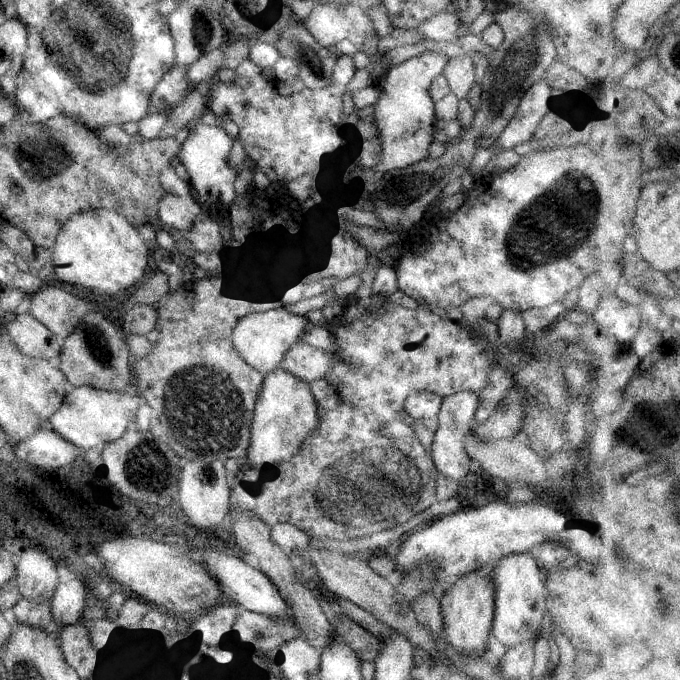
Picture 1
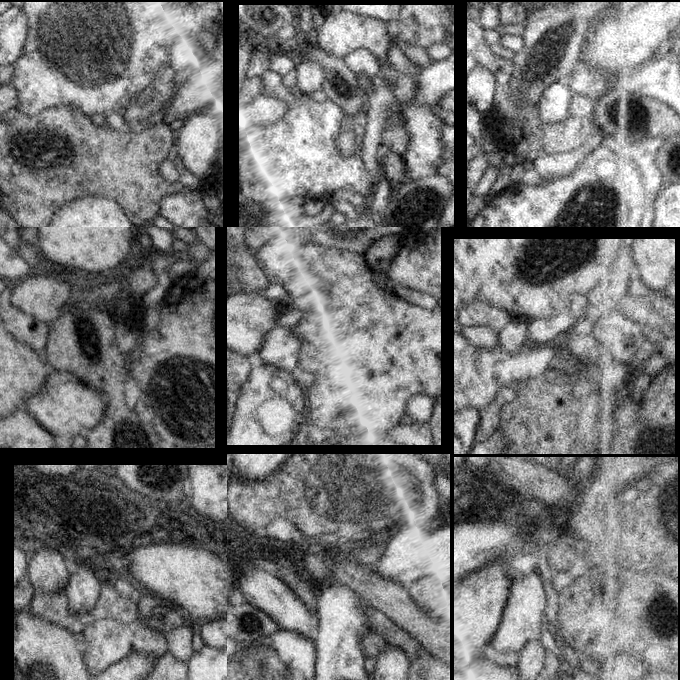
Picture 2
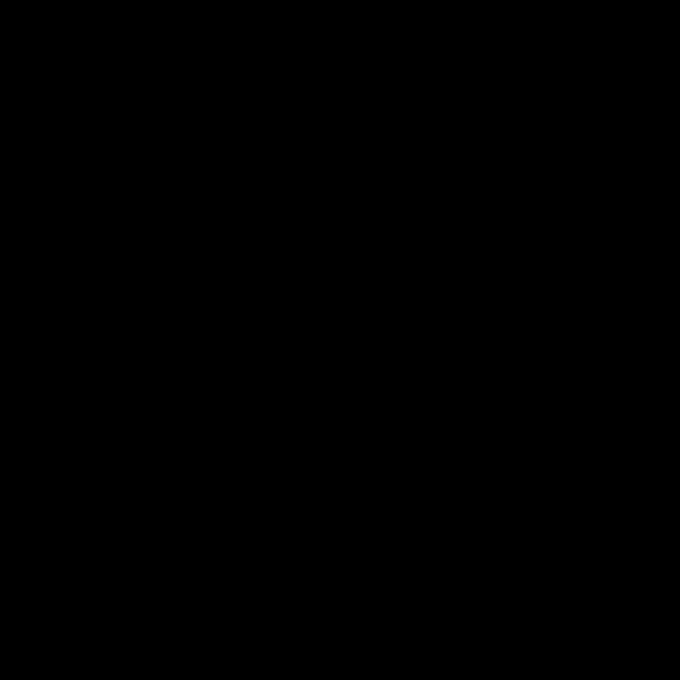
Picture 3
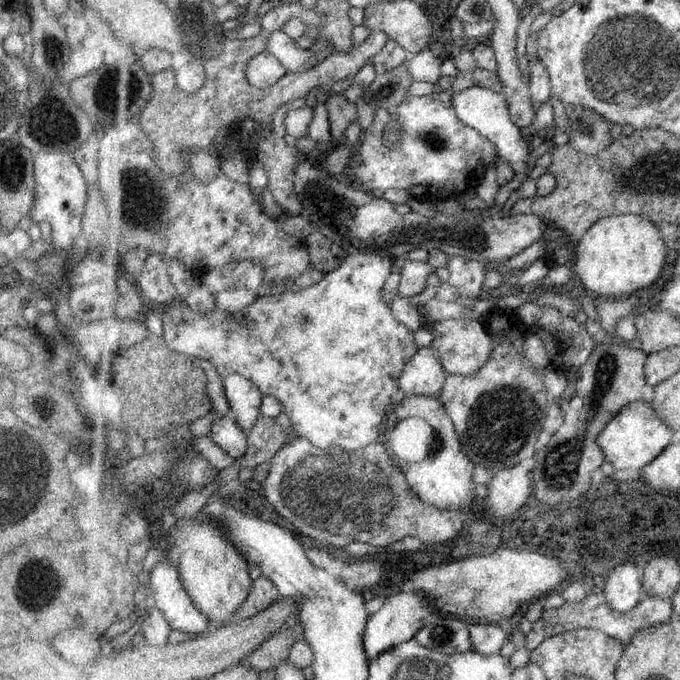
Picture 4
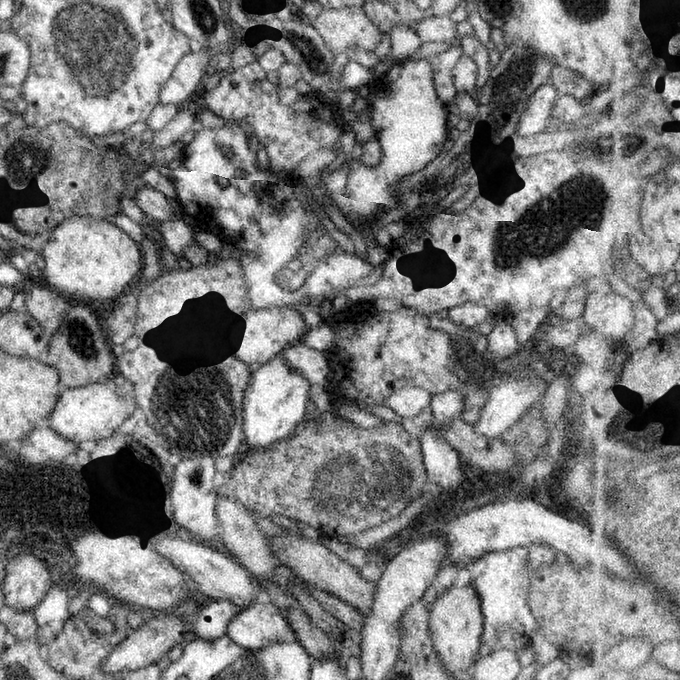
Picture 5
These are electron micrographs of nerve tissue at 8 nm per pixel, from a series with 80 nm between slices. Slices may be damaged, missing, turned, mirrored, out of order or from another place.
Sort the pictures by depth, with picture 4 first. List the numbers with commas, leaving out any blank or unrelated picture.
4, 2, 1, 5

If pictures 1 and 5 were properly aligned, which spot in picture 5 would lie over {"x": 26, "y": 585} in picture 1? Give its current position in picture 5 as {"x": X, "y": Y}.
{"x": 17, "y": 583}

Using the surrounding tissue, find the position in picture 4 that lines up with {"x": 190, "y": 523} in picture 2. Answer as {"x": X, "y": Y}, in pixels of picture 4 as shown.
{"x": 522, "y": 530}

